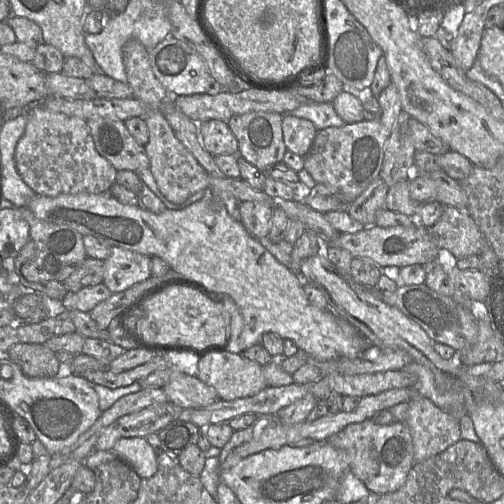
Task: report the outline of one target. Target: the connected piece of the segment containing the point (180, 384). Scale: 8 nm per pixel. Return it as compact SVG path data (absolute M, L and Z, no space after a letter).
M175 369L163 389L168 401L182 409L198 409L219 400L214 387L205 384L196 376L189 376Z

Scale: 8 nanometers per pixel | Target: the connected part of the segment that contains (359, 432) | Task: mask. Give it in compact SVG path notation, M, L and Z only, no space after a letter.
M372 419L350 424L327 441L346 456L349 471L361 480L371 493L391 493L402 487L414 464L412 436L401 421L378 425Z

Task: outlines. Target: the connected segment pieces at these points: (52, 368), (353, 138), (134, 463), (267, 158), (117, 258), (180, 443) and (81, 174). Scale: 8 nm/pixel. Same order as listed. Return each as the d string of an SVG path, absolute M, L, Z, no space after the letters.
M16 343L8 351L10 360L30 378L51 378L59 373L61 363L55 351L44 344Z
M391 82L378 96L380 116L372 121L363 119L341 127L328 127L316 132L314 141L304 158L304 169L316 183L336 188L350 203L380 177L385 145L402 110L397 88Z
M144 437L120 438L111 451L129 464L141 479L152 477L159 468L157 456Z
M255 111L231 117L227 125L238 142L237 156L261 170L281 162L287 151L282 136L282 116L276 112Z
M113 246L109 257L104 260L103 283L112 293L124 291L151 276L151 257L147 255Z
M176 420L158 432L162 450L178 456L184 449L198 442L201 429L193 423Z
M41 102L26 108L25 132L15 150L16 168L23 181L37 195L99 194L116 183L117 170L97 151L85 120L53 112Z

